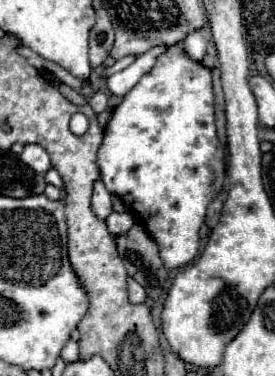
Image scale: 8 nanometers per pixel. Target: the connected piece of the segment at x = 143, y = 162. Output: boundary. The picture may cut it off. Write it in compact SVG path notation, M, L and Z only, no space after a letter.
M181 43L171 45L155 67L123 97L113 109L111 121L105 127L103 145L97 155L101 181L107 191L127 201L129 211L135 211L161 249L165 269L179 269L199 253L199 229L205 221L209 201L221 191L225 181L225 149L219 145L215 131L211 71L181 53Z

